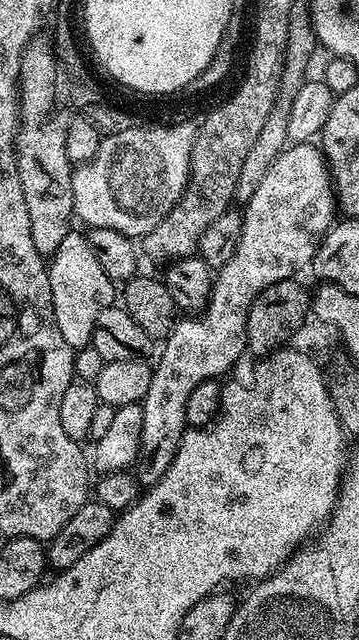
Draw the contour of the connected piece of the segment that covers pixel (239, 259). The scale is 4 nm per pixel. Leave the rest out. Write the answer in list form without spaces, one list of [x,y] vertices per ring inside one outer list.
[[[312,142],[307,143],[293,143],[286,146],[285,150],[281,152],[279,157],[275,157],[275,161],[271,165],[271,169],[267,169],[267,174],[263,177],[263,181],[255,188],[255,193],[251,193],[251,197],[244,204],[243,218],[241,221],[241,232],[239,233],[239,241],[235,245],[235,253],[231,253],[231,257],[223,266],[216,272],[213,288],[209,294],[209,303],[204,311],[200,313],[190,314],[188,317],[178,318],[177,322],[173,325],[173,331],[163,341],[165,347],[156,356],[157,367],[152,368],[153,376],[151,377],[151,385],[147,385],[147,393],[145,398],[141,400],[140,405],[143,409],[143,431],[141,433],[141,447],[137,450],[137,462],[135,464],[135,478],[142,488],[148,489],[154,487],[157,482],[163,477],[163,473],[167,473],[167,469],[171,465],[171,461],[175,461],[175,453],[179,449],[179,441],[181,436],[187,430],[185,421],[185,410],[187,409],[187,397],[191,397],[191,389],[195,389],[201,383],[206,383],[208,379],[220,380],[221,375],[225,375],[237,362],[241,359],[241,354],[246,354],[247,346],[247,317],[248,311],[251,309],[252,302],[255,301],[261,292],[269,285],[274,285],[275,282],[283,281],[284,279],[292,279],[298,273],[312,264],[313,258],[317,253],[317,248],[321,244],[321,240],[328,234],[331,227],[335,223],[335,216],[338,214],[337,198],[333,195],[333,176],[329,173],[329,166],[325,164],[325,157],[321,154],[320,146],[314,145]]]

